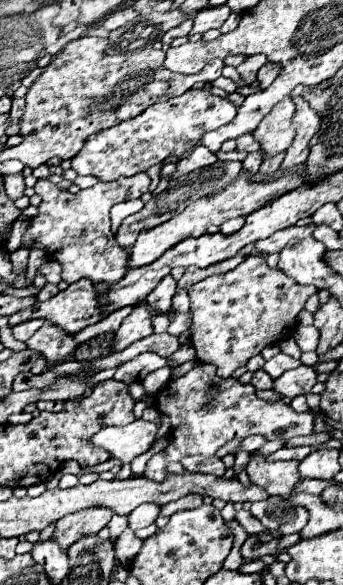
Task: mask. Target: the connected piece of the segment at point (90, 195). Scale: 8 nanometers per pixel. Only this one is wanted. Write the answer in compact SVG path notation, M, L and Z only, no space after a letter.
M137 172L129 178L117 178L113 182L97 182L93 188L79 190L71 194L67 190L59 190L57 184L49 180L37 180L35 192L43 198L39 204L39 214L31 220L29 230L23 236L25 248L45 248L55 260L61 262L61 276L67 284L71 280L87 278L95 284L99 292L99 302L107 306L109 286L115 286L127 274L129 254L127 250L115 246L115 236L109 228L109 210L117 202L139 198L149 190L151 178L147 172Z

